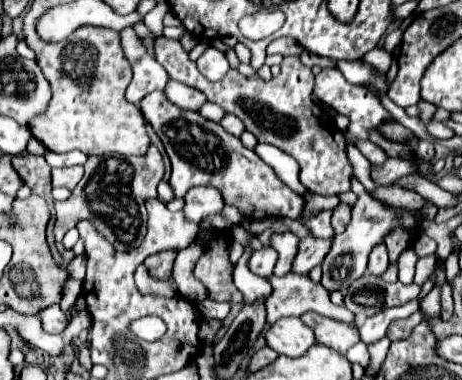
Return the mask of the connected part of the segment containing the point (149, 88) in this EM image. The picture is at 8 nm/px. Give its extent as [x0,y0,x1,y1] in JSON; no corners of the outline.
[120,27,168,105]

